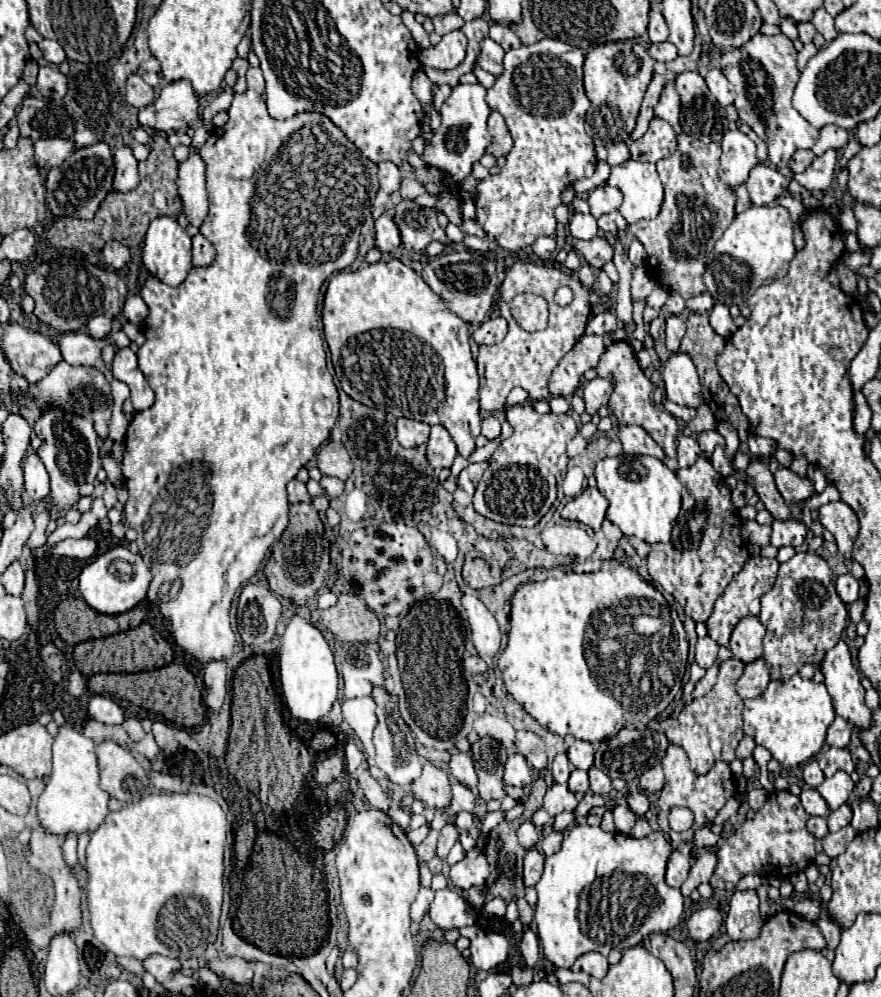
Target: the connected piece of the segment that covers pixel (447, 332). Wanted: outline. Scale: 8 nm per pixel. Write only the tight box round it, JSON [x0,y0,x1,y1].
[321,259,481,459]

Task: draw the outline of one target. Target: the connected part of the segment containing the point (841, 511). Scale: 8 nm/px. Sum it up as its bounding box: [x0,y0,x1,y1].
[819,501,859,559]

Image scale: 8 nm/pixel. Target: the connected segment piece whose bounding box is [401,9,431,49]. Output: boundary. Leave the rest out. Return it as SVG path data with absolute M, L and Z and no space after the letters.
M403 9L401 19L403 19L405 27L411 32L415 43L417 43L421 49L429 49L429 47L431 47L429 35L425 29L423 29L423 26L415 20L415 15L413 15L411 11L405 11L405 9Z

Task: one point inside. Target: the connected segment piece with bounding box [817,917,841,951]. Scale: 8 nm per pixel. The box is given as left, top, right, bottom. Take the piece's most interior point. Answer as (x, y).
(831, 932)

